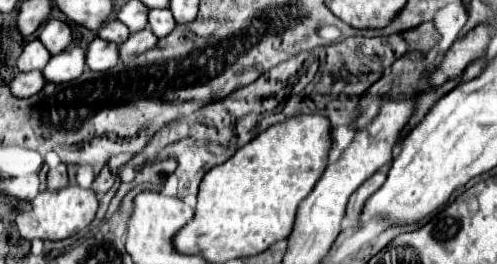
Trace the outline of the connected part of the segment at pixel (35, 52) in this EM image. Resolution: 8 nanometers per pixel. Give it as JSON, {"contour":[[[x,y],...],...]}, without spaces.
{"contour":[[[32,40],[24,46],[20,58],[16,60],[18,64],[18,70],[20,72],[30,72],[30,70],[42,70],[46,66],[50,58],[50,52],[38,42],[38,40]]]}

